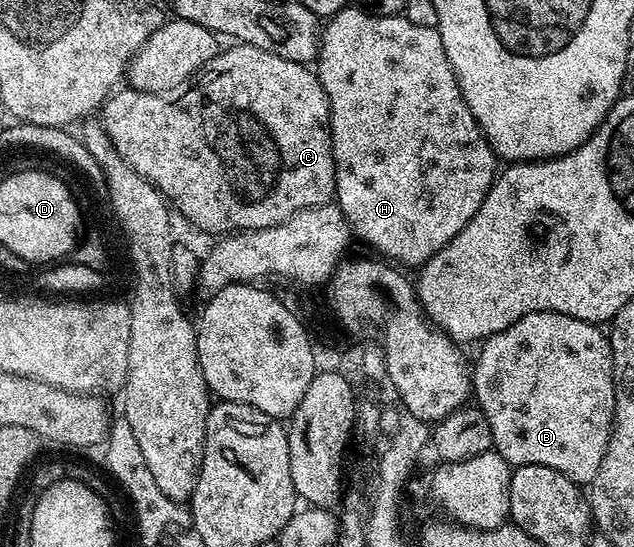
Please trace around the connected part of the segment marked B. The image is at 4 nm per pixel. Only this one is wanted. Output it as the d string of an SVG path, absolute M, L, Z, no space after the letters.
M540 310L539 312L531 312L527 316L523 316L519 320L515 320L515 324L511 324L507 328L503 328L503 332L493 334L480 343L479 349L481 351L477 354L477 362L475 358L475 365L471 370L471 377L473 379L473 393L472 397L475 399L476 405L481 407L483 416L487 416L487 424L491 424L491 436L493 437L492 449L499 456L503 456L503 460L509 463L510 467L516 468L518 466L526 466L527 464L539 464L547 468L555 468L555 472L559 472L563 476L567 476L575 483L587 484L595 476L595 472L599 472L599 464L603 464L603 456L607 452L607 444L609 443L609 433L613 431L613 405L615 404L615 388L613 387L613 353L609 347L609 340L606 331L600 325L592 322L584 322L583 320L575 320L575 316L567 316L559 312L551 312L550 310Z

